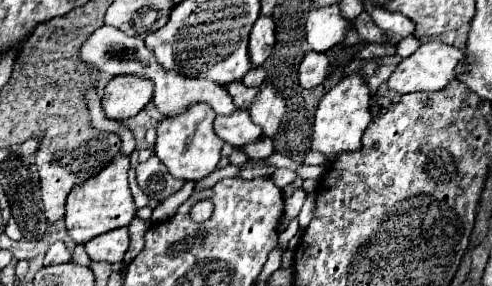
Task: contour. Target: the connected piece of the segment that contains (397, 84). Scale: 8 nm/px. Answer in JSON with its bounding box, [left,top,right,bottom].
[386,42,462,94]

